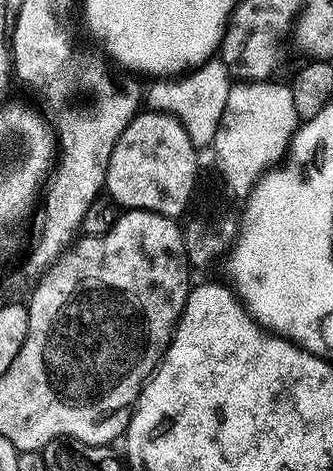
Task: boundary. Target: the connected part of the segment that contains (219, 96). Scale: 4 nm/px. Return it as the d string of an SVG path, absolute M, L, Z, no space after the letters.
M218 58L208 59L207 62L191 71L173 77L158 78L145 93L144 100L151 110L162 111L174 115L186 128L187 135L197 149L207 149L217 134L221 124L222 113L232 87L232 78L228 68Z

